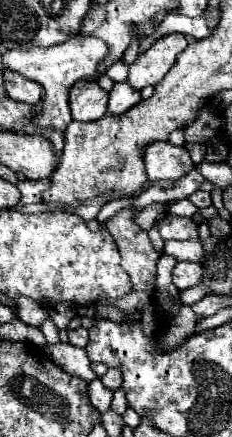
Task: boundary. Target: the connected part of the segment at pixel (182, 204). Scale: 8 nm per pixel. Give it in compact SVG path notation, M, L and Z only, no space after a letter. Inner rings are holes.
M182 198L182 200L176 200L174 206L169 206L169 213L177 216L193 218L200 210L196 208L188 198Z

